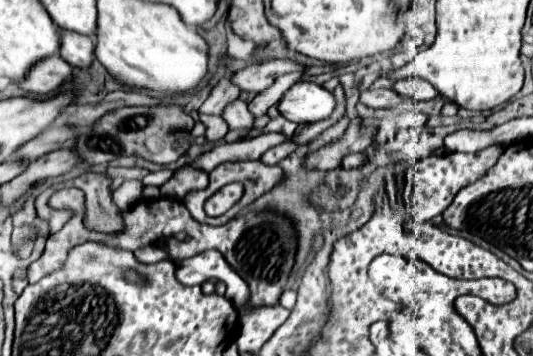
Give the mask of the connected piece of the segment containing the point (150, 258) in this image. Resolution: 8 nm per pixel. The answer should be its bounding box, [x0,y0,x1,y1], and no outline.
[135,244,167,264]

